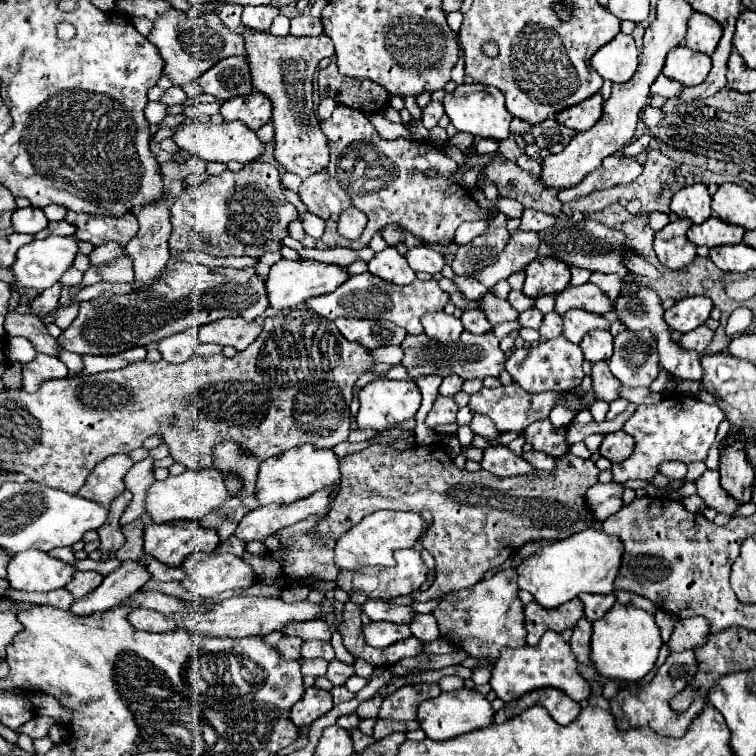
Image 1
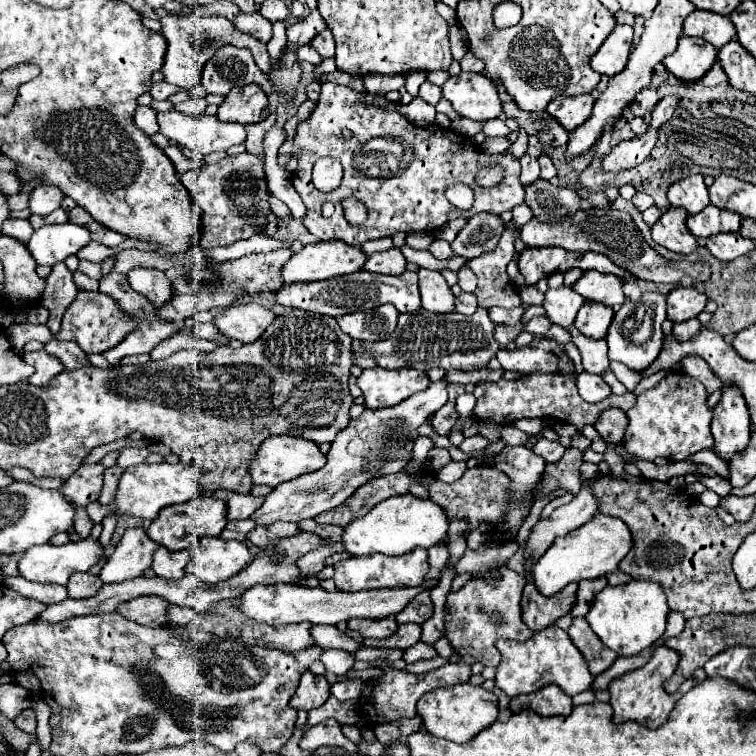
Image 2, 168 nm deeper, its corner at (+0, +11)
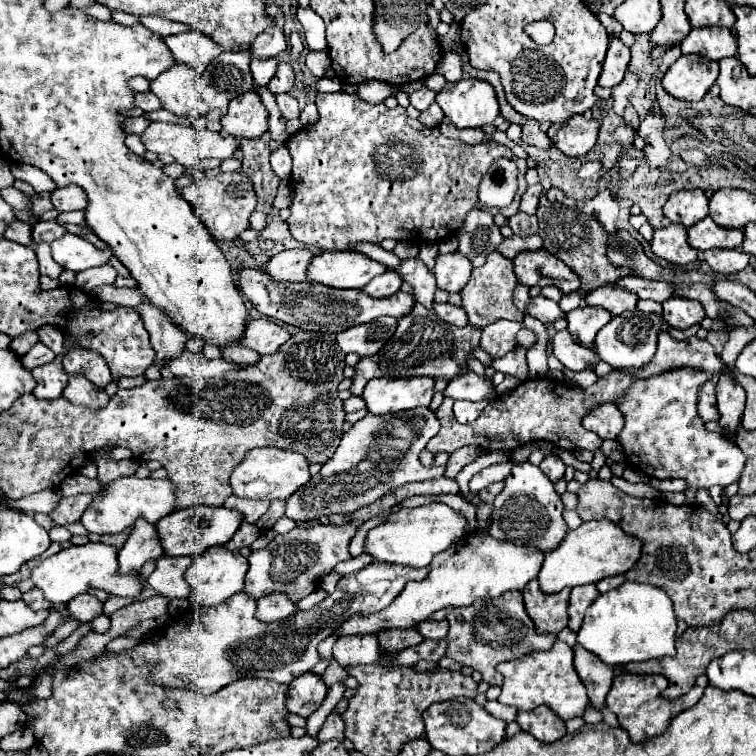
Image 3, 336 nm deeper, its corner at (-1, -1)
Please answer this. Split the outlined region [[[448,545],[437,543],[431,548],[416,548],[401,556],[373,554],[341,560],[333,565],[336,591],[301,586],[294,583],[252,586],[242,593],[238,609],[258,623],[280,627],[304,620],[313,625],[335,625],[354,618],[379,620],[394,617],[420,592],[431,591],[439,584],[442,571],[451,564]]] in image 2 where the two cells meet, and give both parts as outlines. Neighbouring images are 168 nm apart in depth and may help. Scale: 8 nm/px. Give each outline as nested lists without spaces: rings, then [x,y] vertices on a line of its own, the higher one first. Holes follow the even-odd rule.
[[[437,543],[427,549],[429,570],[425,574],[423,582],[417,587],[396,587],[388,589],[374,589],[360,592],[326,592],[322,588],[301,586],[294,583],[282,583],[272,585],[252,586],[242,593],[238,601],[238,609],[243,611],[249,619],[258,623],[270,624],[280,627],[304,620],[313,625],[335,625],[339,622],[348,622],[354,618],[379,620],[394,617],[408,606],[420,592],[431,591],[439,584],[442,571],[451,564],[451,554],[448,545]]]
[[[416,548],[413,552],[401,556],[373,554],[352,557],[336,562],[333,568],[335,568],[335,575],[332,579],[335,581],[336,591],[360,592],[396,587],[417,587],[423,582],[425,574],[429,570],[428,553],[426,548]]]

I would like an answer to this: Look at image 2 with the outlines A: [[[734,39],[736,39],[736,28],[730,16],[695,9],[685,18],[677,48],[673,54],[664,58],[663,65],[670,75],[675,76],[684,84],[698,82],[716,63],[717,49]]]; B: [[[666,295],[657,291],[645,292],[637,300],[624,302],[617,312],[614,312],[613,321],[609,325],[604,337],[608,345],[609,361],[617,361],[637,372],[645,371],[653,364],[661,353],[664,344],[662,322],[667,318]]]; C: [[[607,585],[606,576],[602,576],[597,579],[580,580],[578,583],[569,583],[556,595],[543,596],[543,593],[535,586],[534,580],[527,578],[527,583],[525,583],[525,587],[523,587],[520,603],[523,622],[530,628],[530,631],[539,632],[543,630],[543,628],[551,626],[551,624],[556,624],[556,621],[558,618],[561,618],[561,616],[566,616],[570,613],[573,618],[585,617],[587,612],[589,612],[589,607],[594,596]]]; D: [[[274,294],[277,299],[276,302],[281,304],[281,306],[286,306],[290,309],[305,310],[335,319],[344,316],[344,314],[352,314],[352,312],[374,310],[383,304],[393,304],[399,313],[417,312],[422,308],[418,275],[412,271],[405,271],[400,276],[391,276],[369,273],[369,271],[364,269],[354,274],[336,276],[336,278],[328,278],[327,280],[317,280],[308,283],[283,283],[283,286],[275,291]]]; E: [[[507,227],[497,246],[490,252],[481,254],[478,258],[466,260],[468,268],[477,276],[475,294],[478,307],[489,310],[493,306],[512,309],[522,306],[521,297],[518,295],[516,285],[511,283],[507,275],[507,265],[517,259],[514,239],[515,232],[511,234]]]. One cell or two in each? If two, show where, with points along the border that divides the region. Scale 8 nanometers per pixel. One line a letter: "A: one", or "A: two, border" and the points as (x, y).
A: two, border (682, 35), (701, 37), (716, 49)
B: one
C: two, border (578, 583), (575, 598), (570, 612)
D: one
E: one

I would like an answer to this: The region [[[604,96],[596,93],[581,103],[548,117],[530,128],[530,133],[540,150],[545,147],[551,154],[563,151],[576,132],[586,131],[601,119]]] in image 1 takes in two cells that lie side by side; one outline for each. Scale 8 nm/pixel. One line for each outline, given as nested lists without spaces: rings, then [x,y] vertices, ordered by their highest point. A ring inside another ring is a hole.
[[[598,92],[596,95],[584,99],[581,103],[556,113],[554,118],[561,125],[574,129],[576,132],[586,131],[601,119],[603,103],[604,96],[601,96],[601,92]]]
[[[548,117],[545,121],[532,125],[530,133],[533,135],[534,141],[540,147],[540,150],[545,147],[551,154],[556,154],[569,145],[576,131],[561,125],[554,117]]]

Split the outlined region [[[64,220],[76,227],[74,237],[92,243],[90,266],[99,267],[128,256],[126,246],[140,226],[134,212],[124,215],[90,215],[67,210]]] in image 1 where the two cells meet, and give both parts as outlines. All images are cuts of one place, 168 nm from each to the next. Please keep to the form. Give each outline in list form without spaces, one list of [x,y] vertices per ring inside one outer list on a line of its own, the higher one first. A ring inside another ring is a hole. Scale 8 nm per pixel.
[[[67,210],[64,220],[76,227],[74,237],[99,247],[109,241],[126,245],[138,233],[140,226],[134,212],[124,215],[90,215]]]
[[[109,241],[99,247],[94,247],[93,251],[89,252],[90,266],[99,267],[116,261],[120,257],[128,256],[126,245],[120,245],[117,241]]]

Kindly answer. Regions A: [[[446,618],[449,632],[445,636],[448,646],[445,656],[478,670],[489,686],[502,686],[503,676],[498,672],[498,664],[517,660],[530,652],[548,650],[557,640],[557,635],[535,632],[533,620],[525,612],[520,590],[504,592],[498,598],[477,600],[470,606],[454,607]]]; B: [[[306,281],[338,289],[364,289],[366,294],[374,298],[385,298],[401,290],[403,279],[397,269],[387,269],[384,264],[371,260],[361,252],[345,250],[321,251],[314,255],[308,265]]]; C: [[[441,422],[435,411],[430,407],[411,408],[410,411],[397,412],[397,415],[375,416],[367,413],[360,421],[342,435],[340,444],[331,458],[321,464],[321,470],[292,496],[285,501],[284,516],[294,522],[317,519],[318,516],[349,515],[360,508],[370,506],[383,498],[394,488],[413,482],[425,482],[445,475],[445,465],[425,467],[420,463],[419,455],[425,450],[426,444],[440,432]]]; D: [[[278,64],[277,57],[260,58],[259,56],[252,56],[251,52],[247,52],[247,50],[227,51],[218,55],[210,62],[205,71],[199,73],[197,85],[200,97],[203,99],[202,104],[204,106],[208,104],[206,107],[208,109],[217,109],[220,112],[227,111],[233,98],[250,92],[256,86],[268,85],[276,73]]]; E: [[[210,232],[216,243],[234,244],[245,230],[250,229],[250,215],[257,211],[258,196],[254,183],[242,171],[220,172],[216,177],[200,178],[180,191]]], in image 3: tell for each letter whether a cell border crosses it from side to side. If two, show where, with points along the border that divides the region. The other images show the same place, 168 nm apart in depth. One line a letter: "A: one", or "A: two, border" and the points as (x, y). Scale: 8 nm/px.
A: one
B: two, border (386, 268), (374, 277), (362, 288)
C: one
D: two, border (252, 56), (250, 58), (250, 71), (253, 82), (256, 85)
E: one

